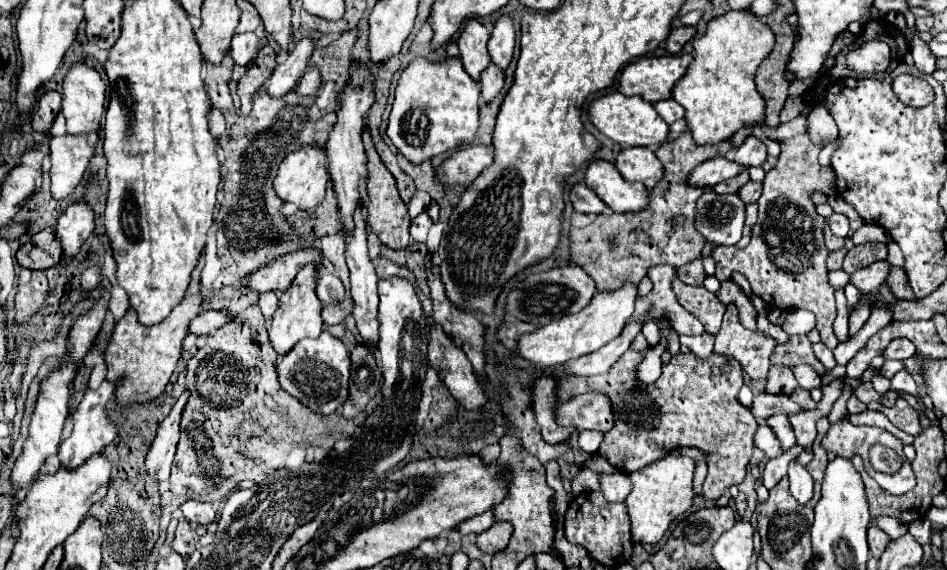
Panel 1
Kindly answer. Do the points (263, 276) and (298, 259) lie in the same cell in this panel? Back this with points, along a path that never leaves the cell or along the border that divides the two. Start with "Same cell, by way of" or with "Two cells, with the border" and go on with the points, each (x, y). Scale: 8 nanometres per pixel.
Same cell, by way of (279, 271)

